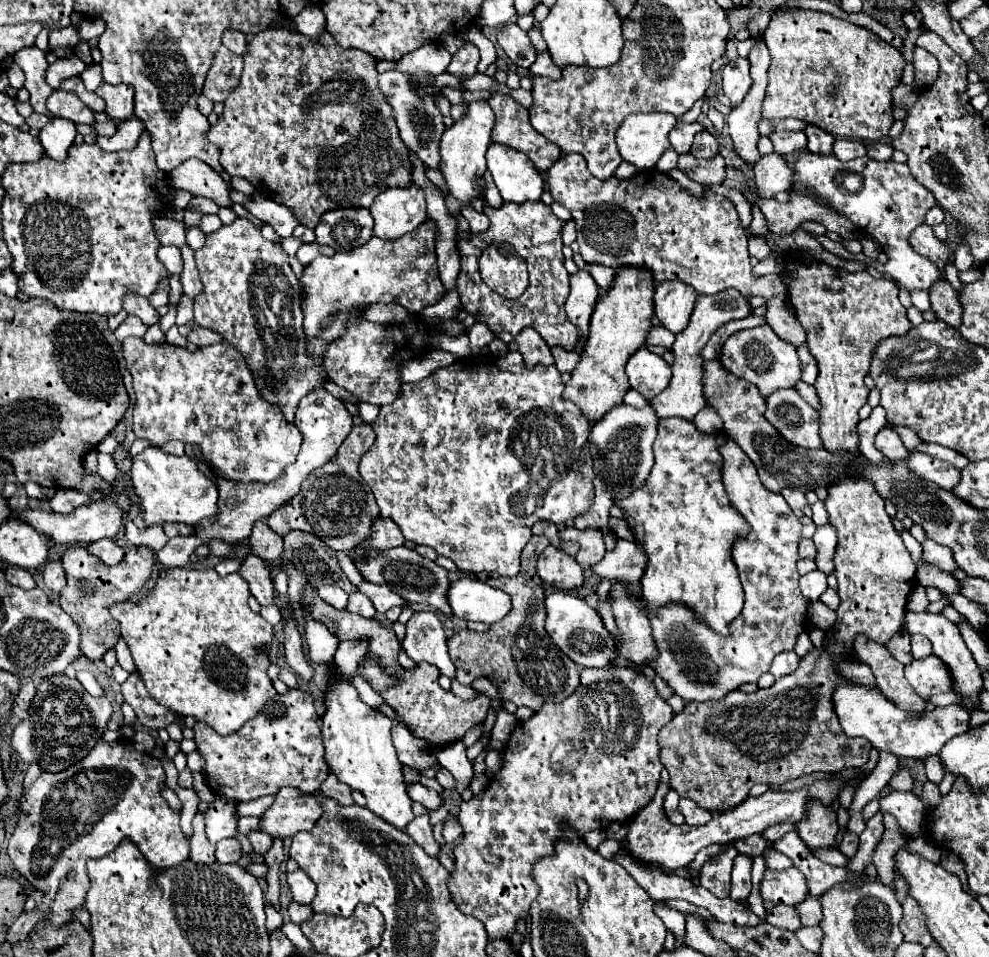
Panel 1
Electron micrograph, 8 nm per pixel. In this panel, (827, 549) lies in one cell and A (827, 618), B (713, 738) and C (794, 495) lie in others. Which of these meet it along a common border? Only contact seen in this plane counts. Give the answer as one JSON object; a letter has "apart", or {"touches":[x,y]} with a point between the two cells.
{"A":"apart","B":{"touches":[836,544]},"C":"apart"}

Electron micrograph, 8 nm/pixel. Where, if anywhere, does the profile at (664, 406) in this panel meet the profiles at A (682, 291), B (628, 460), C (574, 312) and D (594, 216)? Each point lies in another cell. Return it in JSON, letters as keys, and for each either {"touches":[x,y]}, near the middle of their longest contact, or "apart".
{"A":{"touches":[689,317]},"B":{"touches":[654,411]},"C":"apart","D":{"touches":[724,290]}}

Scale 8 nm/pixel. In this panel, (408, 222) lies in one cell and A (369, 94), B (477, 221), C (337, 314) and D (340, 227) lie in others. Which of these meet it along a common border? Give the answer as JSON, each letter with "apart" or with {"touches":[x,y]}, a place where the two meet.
{"A":{"touches":[387,189]},"B":"apart","C":{"touches":[402,234]},"D":{"touches":[372,219]}}

